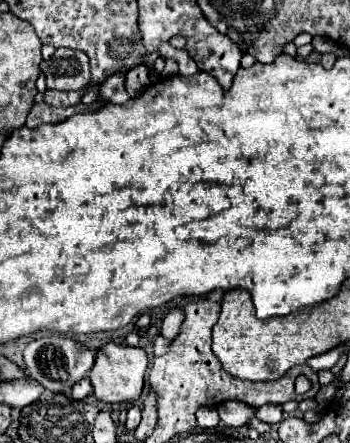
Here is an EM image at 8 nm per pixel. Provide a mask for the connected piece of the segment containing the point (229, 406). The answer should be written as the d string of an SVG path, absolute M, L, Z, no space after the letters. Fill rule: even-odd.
M224 401L218 407L218 415L220 419L228 425L228 427L240 427L246 425L246 421L254 415L254 409L242 401Z

